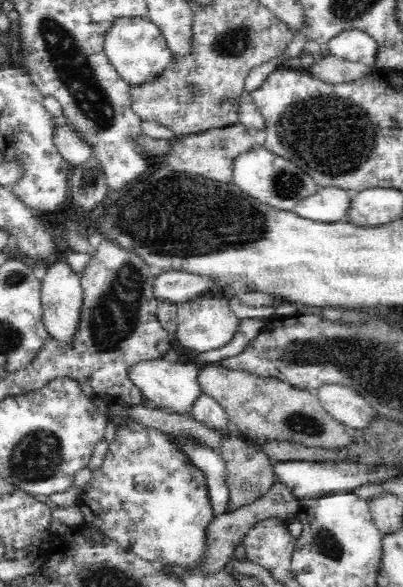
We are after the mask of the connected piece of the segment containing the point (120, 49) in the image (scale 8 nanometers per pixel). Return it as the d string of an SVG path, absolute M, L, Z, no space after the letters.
M148 16L118 18L114 26L108 29L105 38L105 49L110 62L116 67L120 76L131 86L135 86L160 74L172 59L163 30L156 26Z

